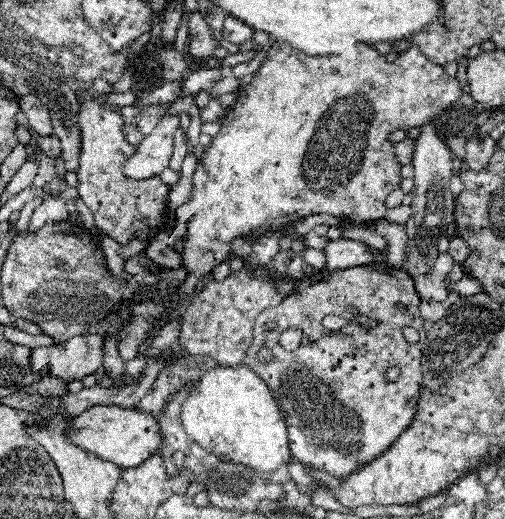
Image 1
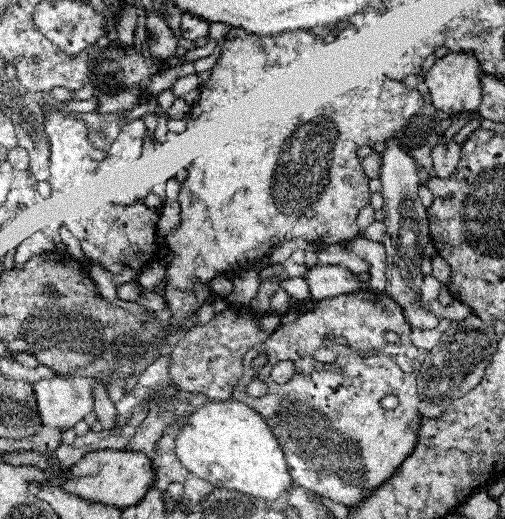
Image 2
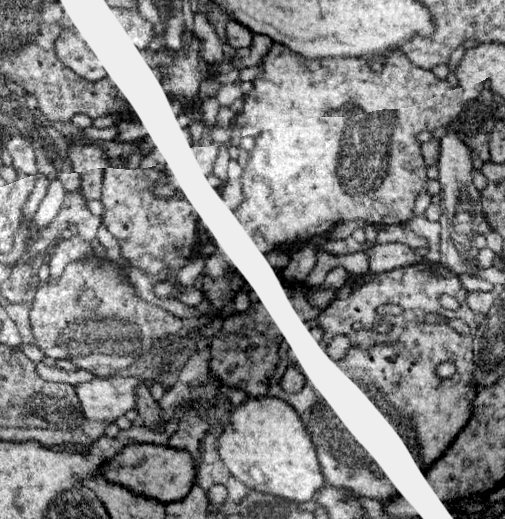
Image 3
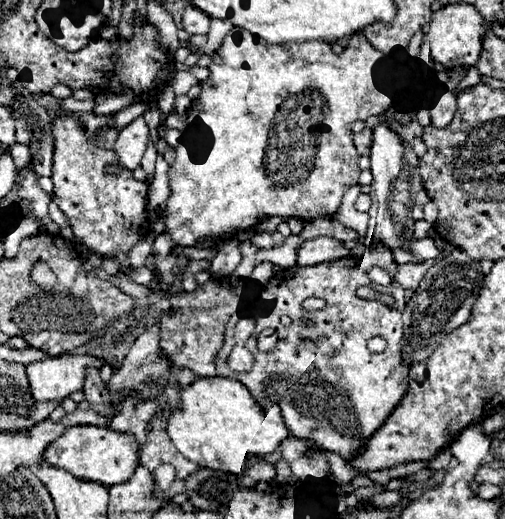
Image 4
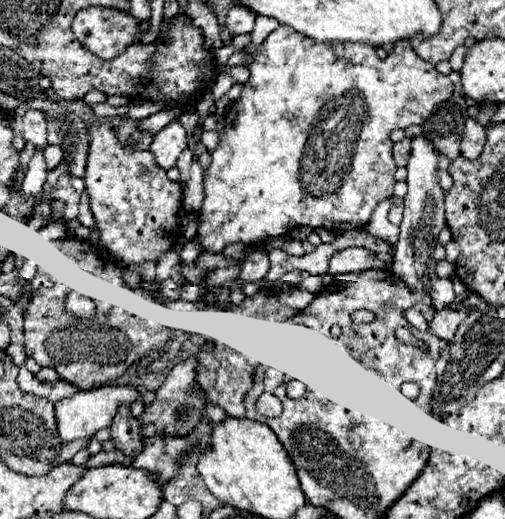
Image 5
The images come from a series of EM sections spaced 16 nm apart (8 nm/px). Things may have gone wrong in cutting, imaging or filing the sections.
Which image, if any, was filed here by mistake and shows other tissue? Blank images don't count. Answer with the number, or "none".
none

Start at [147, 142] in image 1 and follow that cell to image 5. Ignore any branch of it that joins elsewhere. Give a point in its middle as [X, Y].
[171, 141]

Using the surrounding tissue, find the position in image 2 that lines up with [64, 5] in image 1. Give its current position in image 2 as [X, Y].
[17, 17]

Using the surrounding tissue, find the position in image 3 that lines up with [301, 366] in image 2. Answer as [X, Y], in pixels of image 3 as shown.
[356, 340]

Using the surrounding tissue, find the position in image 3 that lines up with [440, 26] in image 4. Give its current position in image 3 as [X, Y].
[473, 64]

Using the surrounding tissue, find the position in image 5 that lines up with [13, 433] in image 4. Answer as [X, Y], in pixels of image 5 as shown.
[34, 477]

